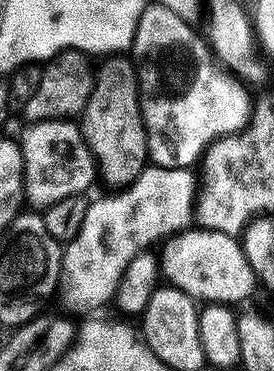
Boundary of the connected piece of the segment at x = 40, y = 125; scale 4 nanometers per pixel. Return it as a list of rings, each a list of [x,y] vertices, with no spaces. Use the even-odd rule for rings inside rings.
[[[74,119],[65,120],[37,120],[26,125],[21,147],[23,150],[23,194],[28,205],[42,210],[48,208],[53,202],[61,202],[61,198],[69,198],[86,193],[87,187],[97,180],[97,165],[95,155],[83,137],[82,127]]]

